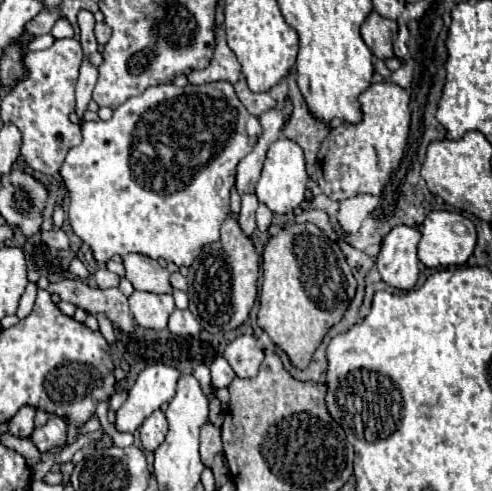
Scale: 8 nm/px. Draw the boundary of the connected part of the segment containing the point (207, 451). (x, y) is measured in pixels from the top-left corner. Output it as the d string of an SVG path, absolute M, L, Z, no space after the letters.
M206 422L202 426L202 432L200 432L200 456L202 456L202 462L206 466L212 466L212 460L214 460L214 456L218 452L222 452L220 430L216 430L212 422Z

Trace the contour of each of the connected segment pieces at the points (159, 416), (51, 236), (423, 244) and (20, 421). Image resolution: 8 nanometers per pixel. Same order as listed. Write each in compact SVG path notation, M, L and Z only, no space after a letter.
M158 408L154 410L140 426L140 440L142 440L142 446L144 450L156 450L164 438L166 438L166 430L168 430L168 422L166 422L166 416L164 412Z
M42 230L42 240L58 250L68 248L68 236L62 230Z
M434 210L422 222L422 240L418 244L418 258L428 268L448 268L448 266L462 266L472 256L476 246L476 228L474 224L462 216L460 212L448 210Z
M20 408L8 422L10 434L30 436L32 430L34 430L34 416L36 416L36 408Z

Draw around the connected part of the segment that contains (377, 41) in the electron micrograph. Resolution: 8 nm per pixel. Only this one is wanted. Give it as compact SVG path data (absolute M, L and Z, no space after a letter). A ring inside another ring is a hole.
M370 12L362 24L362 40L372 50L372 54L380 60L388 60L394 56L394 40L398 34L396 20L388 20L376 12Z

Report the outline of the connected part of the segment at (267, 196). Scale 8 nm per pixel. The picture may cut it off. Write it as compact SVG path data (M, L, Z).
M280 136L268 148L266 162L264 162L264 168L262 168L262 176L260 176L258 184L256 184L256 196L258 196L258 200L262 204L266 204L276 214L292 212L304 200L306 182L308 182L308 174L306 174L306 168L304 168L302 148L298 148L298 144L294 144L292 140Z

